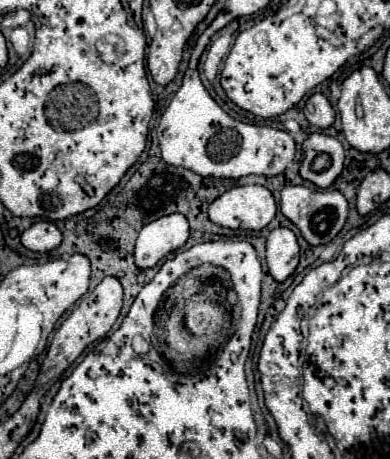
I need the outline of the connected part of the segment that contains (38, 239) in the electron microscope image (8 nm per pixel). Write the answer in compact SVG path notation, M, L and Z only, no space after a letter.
M37 221L21 233L21 243L31 251L45 253L61 243L61 231L51 221Z

